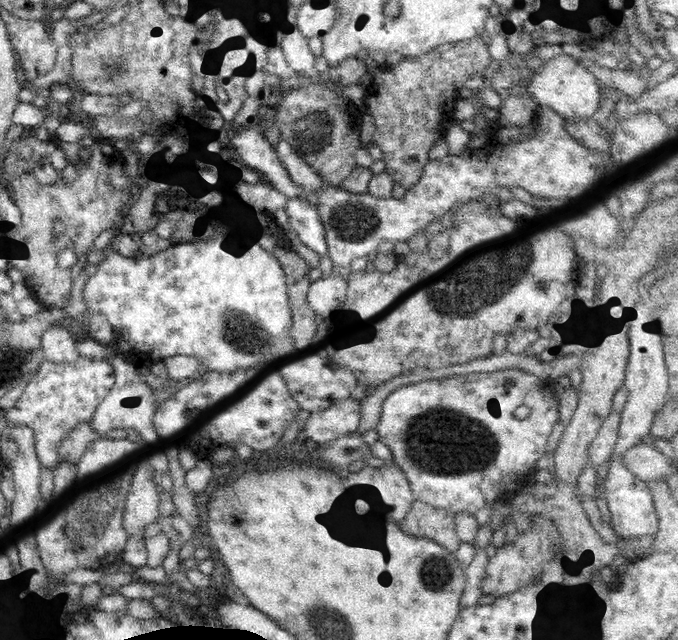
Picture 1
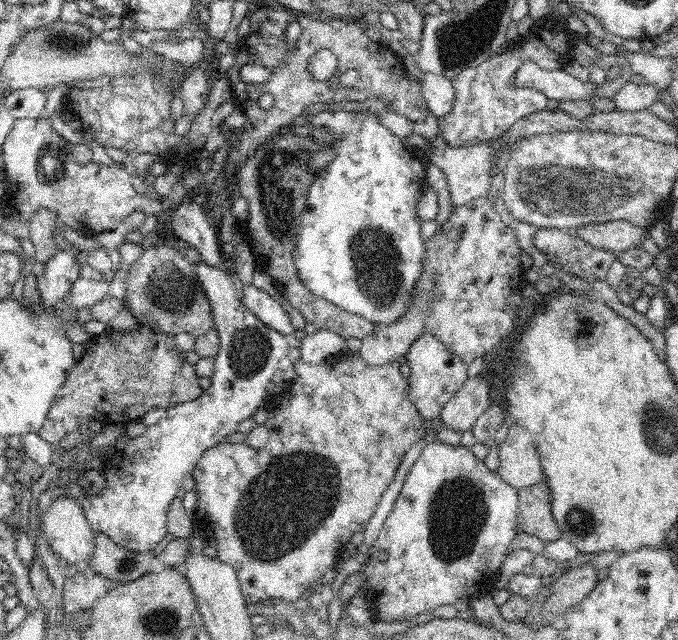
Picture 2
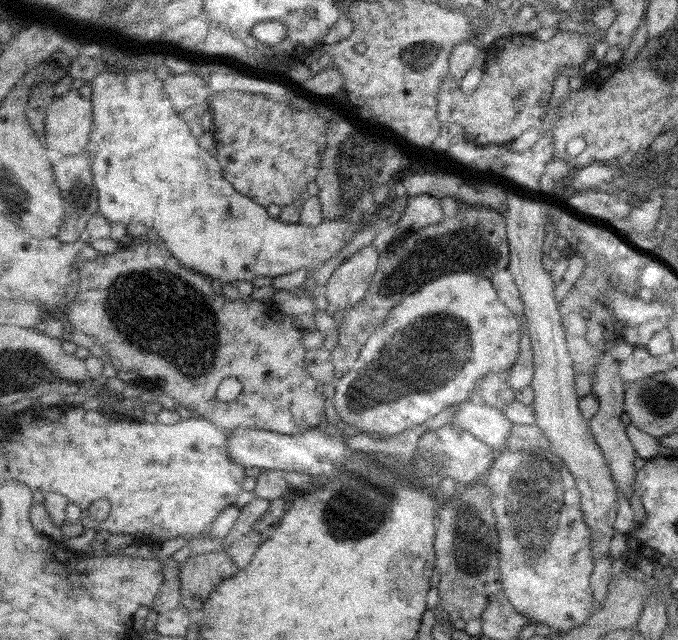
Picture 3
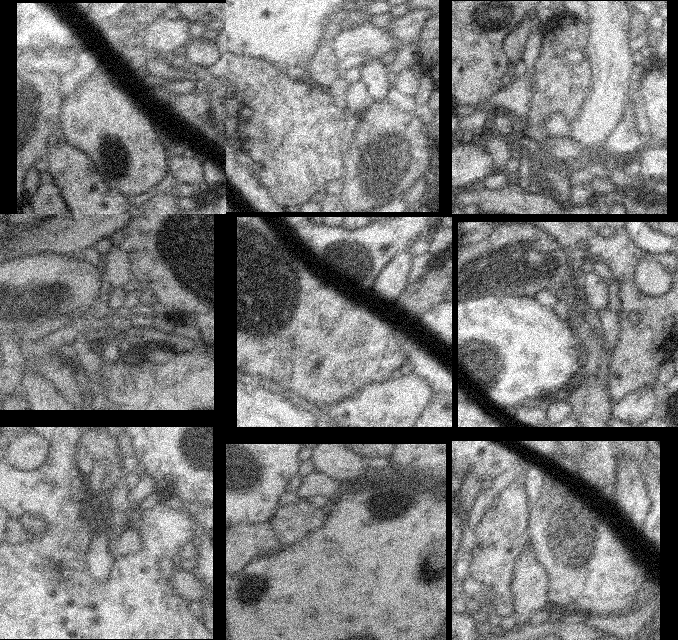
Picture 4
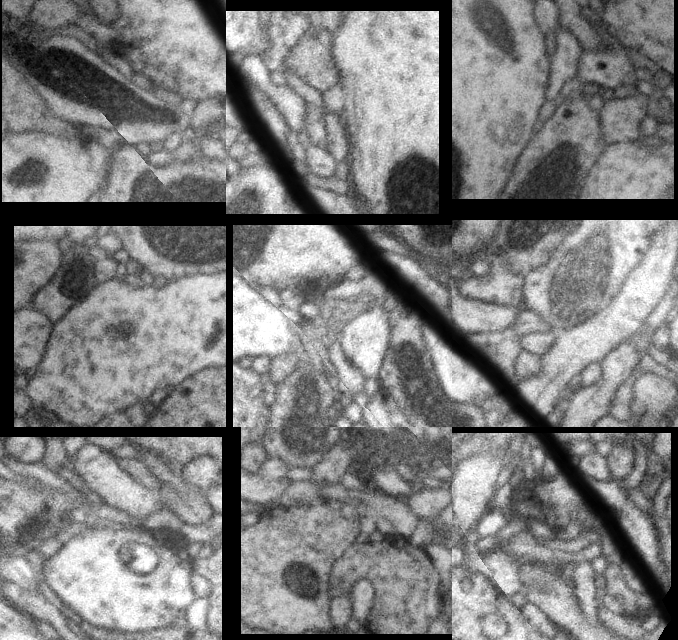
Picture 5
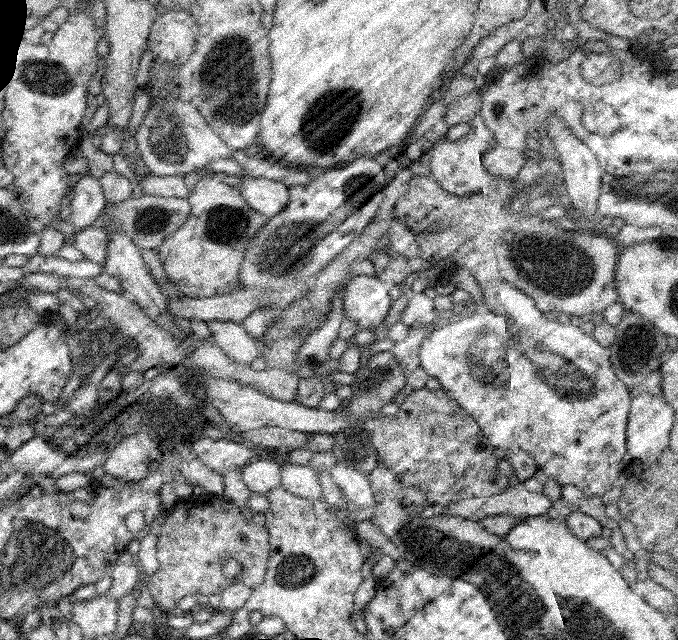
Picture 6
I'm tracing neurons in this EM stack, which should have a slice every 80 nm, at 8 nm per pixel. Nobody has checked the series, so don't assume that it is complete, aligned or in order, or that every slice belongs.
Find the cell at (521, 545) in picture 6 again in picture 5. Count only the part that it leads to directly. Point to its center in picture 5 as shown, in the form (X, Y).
(95, 467)

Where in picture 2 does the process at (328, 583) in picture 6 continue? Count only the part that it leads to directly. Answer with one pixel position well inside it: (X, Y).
(90, 197)

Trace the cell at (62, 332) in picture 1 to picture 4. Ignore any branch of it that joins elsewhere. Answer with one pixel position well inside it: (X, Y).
(641, 406)

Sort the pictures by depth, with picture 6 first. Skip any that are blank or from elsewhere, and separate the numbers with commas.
6, 5, 3, 4, 2, 1

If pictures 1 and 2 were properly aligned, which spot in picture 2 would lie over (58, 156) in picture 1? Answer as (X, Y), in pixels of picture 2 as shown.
(255, 50)

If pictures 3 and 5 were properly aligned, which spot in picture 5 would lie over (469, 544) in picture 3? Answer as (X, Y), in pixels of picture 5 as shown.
(545, 180)

